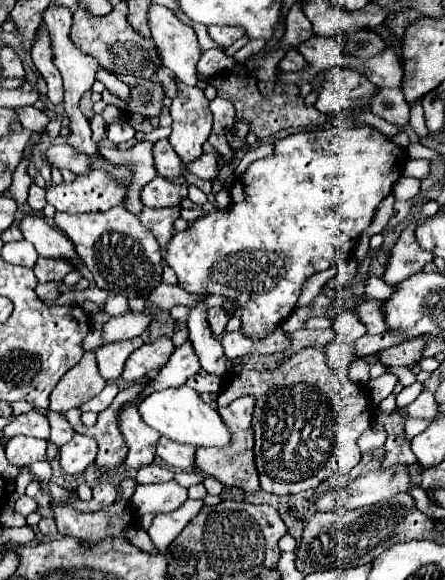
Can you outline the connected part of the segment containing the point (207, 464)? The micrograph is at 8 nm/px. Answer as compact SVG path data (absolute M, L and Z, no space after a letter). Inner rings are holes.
M241 396L229 406L221 408L221 418L227 428L231 428L231 442L225 448L197 448L195 452L195 468L201 470L205 476L213 476L225 486L239 486L245 492L257 492L259 490L259 476L253 462L253 408L255 400L253 396Z

